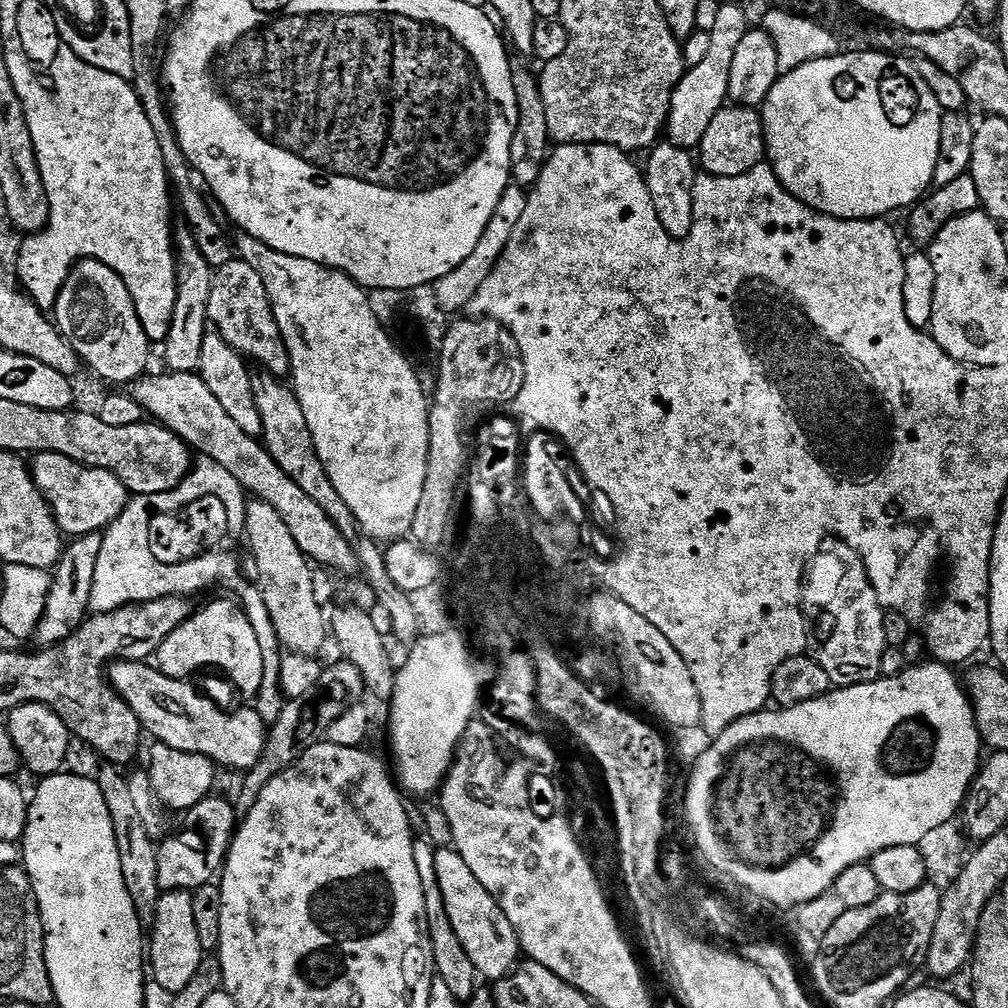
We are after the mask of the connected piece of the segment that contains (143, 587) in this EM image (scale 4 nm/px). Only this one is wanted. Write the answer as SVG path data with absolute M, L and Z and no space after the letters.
M132 496L128 505L122 510L122 514L108 525L103 533L104 541L102 550L98 554L98 566L94 566L94 590L92 591L92 603L90 605L93 613L113 612L127 604L140 604L143 600L160 600L163 596L191 597L191 592L198 592L202 588L212 584L221 584L224 588L240 588L244 580L240 577L240 564L225 550L210 551L210 562L208 564L189 564L181 568L160 568L160 563L148 556L148 540L144 540L144 524L148 524L148 516L144 516L144 500L139 496Z

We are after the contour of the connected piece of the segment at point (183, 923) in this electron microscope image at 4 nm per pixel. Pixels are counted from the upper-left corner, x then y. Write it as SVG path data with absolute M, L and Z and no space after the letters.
M186 890L161 892L156 903L156 917L150 926L150 939L146 944L146 960L150 965L151 979L163 989L173 993L186 990L190 978L202 966L206 949L198 939L198 929L194 923L194 898Z

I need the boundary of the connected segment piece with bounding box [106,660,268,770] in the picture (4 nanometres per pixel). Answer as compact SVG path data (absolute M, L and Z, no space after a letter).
M117 660L107 665L106 675L108 683L128 703L130 710L134 710L141 729L147 735L149 732L153 741L186 754L210 758L221 769L247 770L258 762L268 741L268 728L266 720L264 724L263 718L254 709L223 712L214 701L195 692L187 679L168 676L148 662Z

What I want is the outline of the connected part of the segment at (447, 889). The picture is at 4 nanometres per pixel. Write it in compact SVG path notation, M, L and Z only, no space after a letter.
M455 847L436 848L434 870L438 873L442 902L446 902L446 914L450 914L450 926L454 926L454 934L458 934L458 942L462 942L466 954L470 954L470 962L474 962L477 973L489 982L509 976L522 956L518 934L514 926L510 926L510 918L502 914L490 890L474 878L470 866L466 866L466 858L462 858Z

